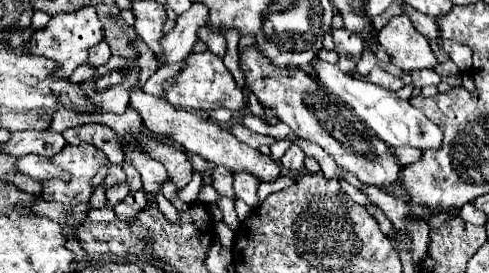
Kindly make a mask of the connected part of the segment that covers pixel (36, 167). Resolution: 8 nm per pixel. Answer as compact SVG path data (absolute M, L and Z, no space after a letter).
M28 154L28 156L18 158L16 166L18 166L18 170L22 174L28 174L30 178L34 178L38 182L46 182L46 180L54 180L54 178L64 180L64 182L70 182L70 172L56 168L46 158L36 156L36 154Z

